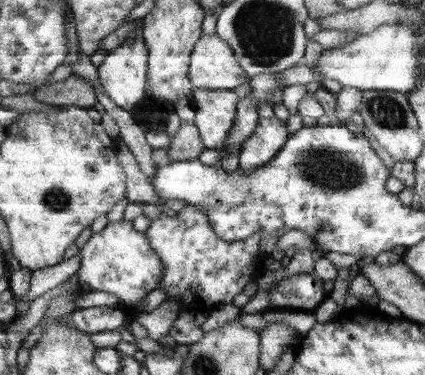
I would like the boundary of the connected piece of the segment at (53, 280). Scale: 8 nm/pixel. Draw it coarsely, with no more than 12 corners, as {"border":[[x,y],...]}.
{"border":[[77,253],[52,267],[32,271],[31,302],[78,272]]}

